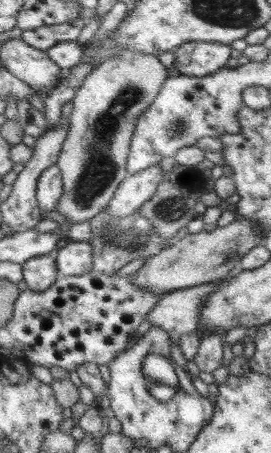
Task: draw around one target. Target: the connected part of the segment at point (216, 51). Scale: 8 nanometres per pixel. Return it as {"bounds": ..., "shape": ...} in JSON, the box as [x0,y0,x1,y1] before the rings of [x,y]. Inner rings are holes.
{"bounds":[174,41,231,76],"shape":[[[191,41],[174,51],[174,67],[187,76],[207,76],[220,71],[231,57],[231,47],[219,42]]]}

